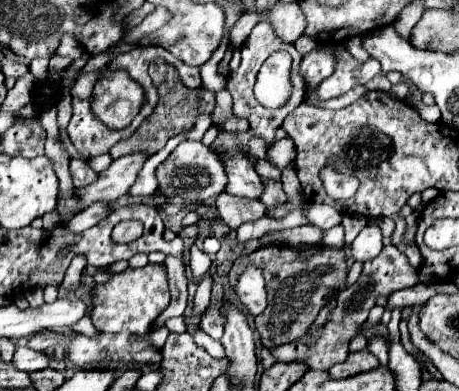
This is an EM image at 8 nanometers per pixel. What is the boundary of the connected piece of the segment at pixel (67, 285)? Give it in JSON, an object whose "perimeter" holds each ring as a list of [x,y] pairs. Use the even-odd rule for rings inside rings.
{"perimeter":[[[74,257],[68,271],[66,271],[66,277],[62,281],[62,289],[64,291],[78,291],[84,287],[82,283],[82,271],[86,267],[86,259],[84,257]]]}

